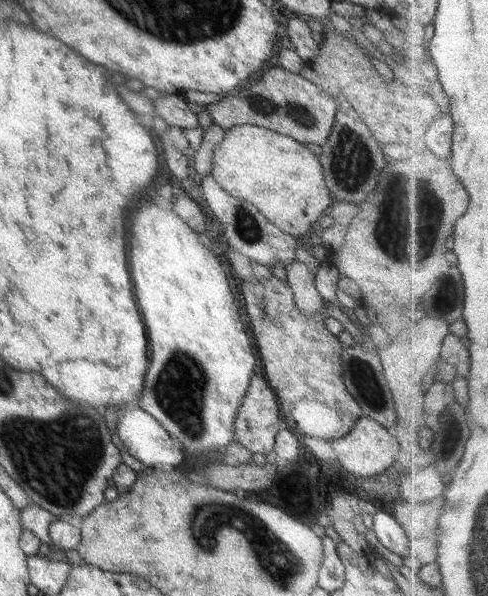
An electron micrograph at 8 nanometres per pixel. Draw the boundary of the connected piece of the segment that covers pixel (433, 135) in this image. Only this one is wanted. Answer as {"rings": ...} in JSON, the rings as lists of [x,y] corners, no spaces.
{"rings":[[[442,112],[429,126],[421,147],[427,147],[438,157],[450,161],[452,159],[452,137],[455,123],[451,112]]]}

